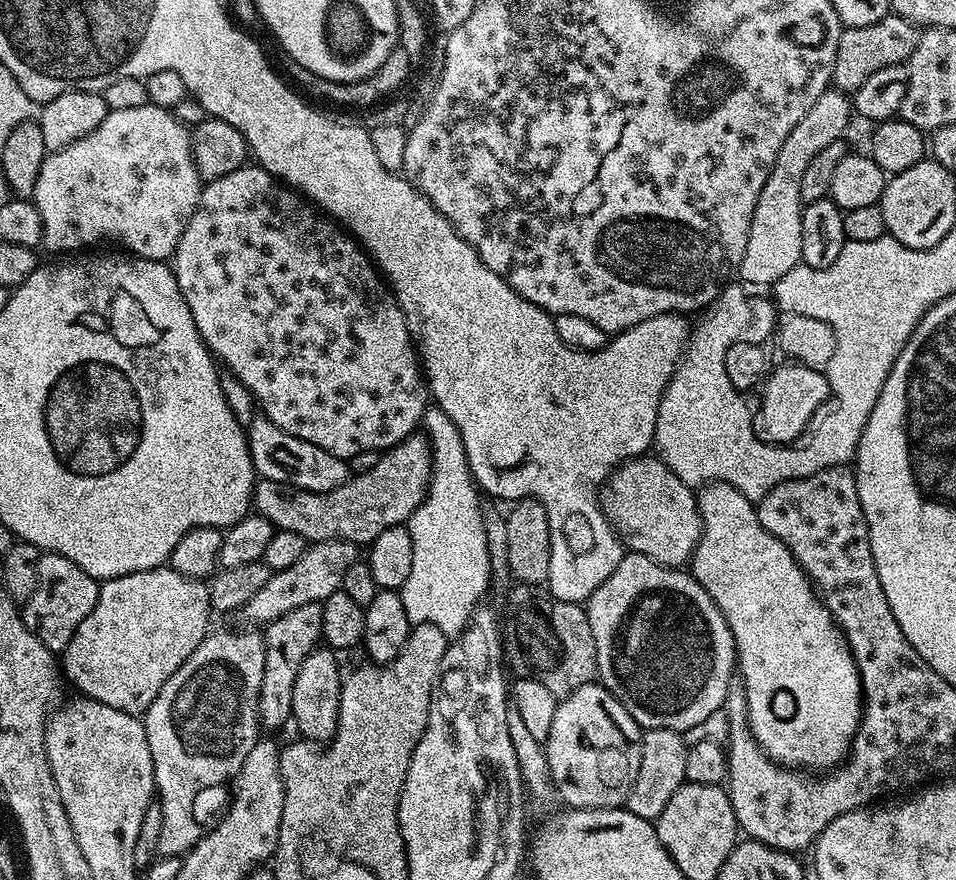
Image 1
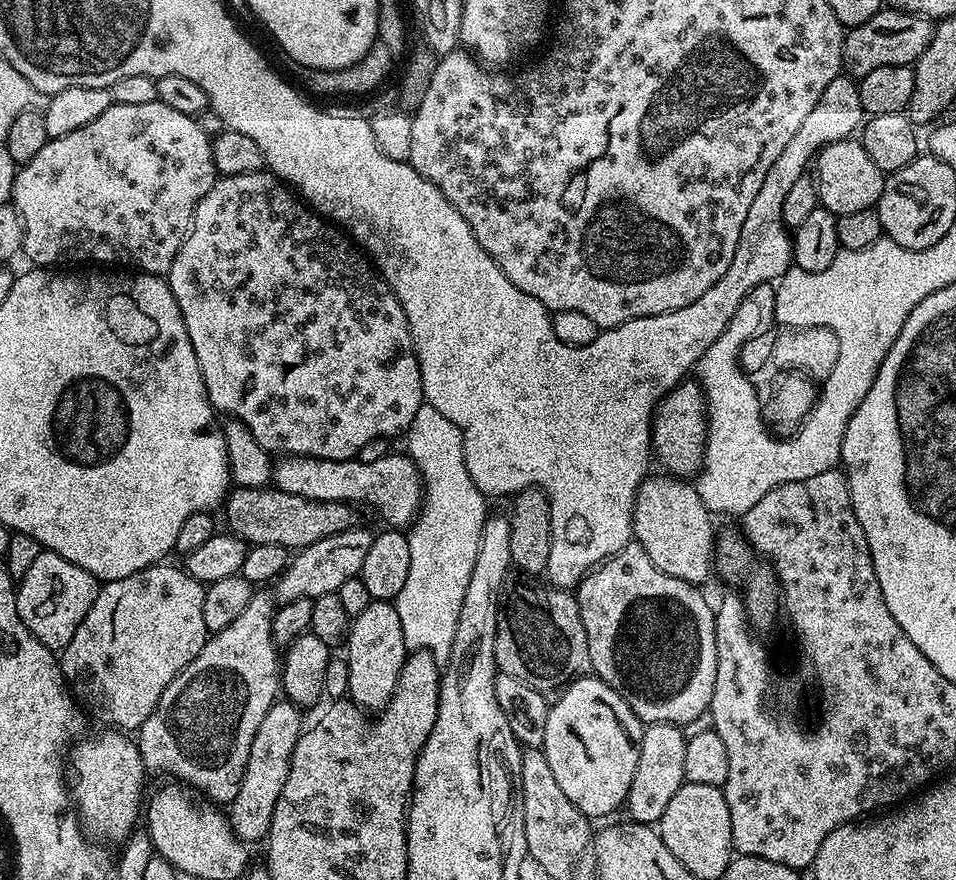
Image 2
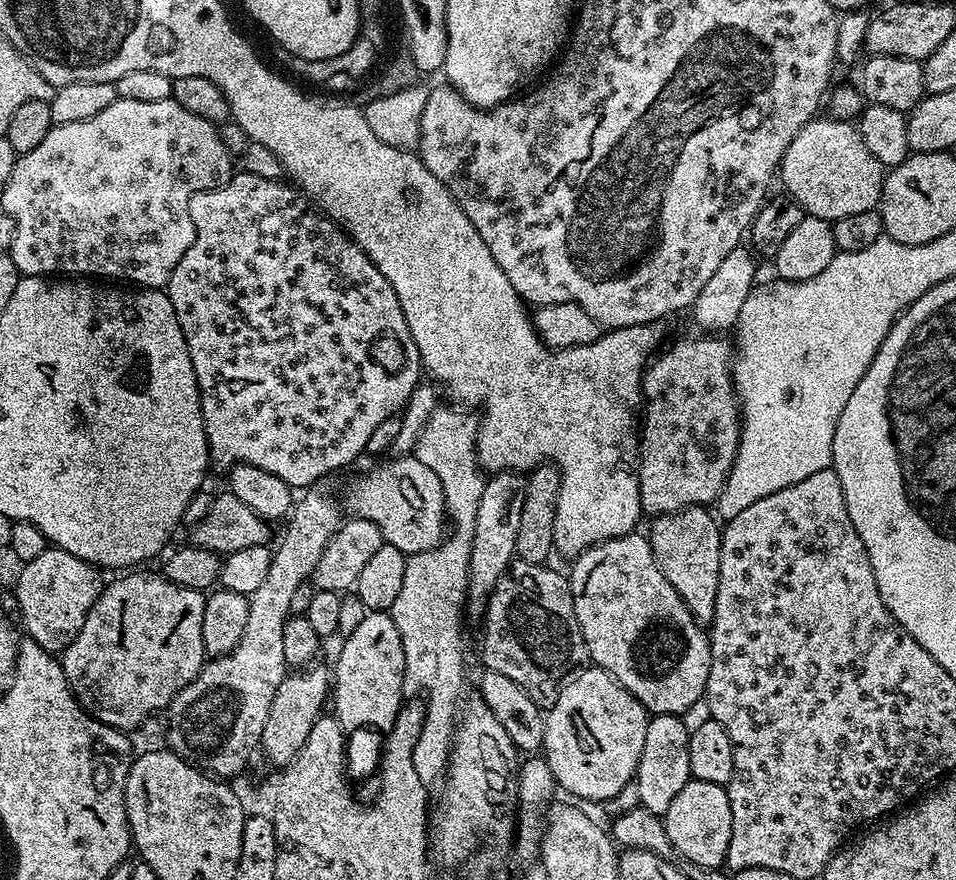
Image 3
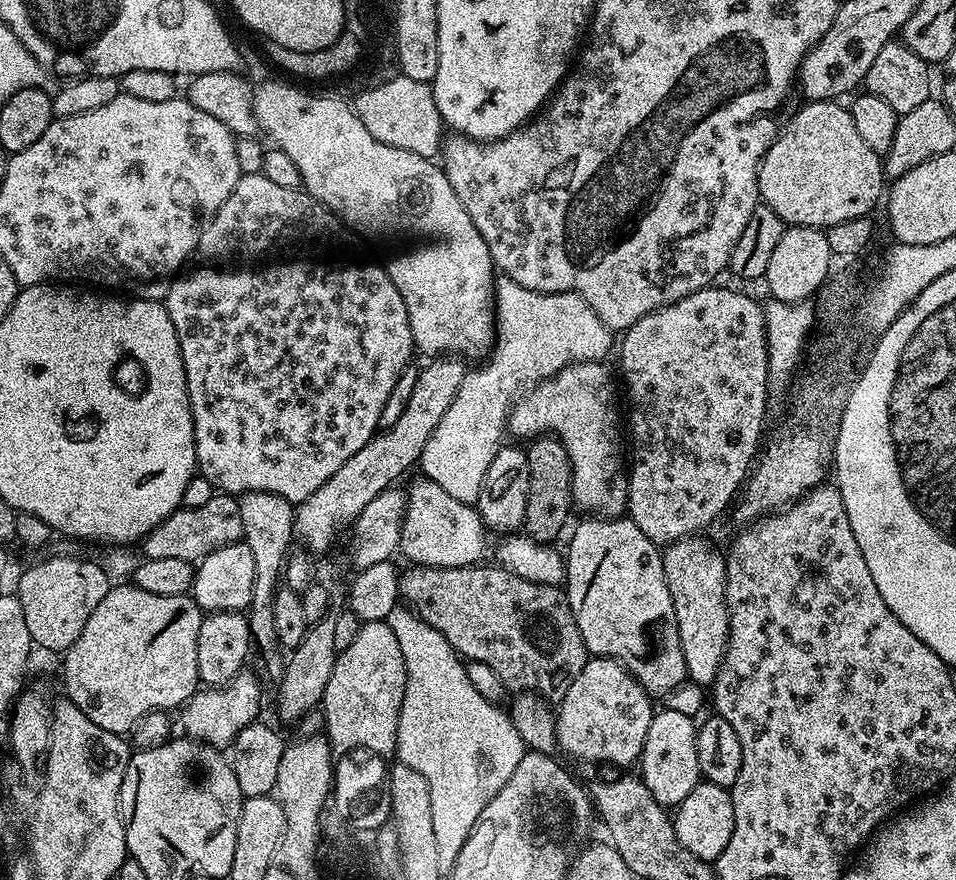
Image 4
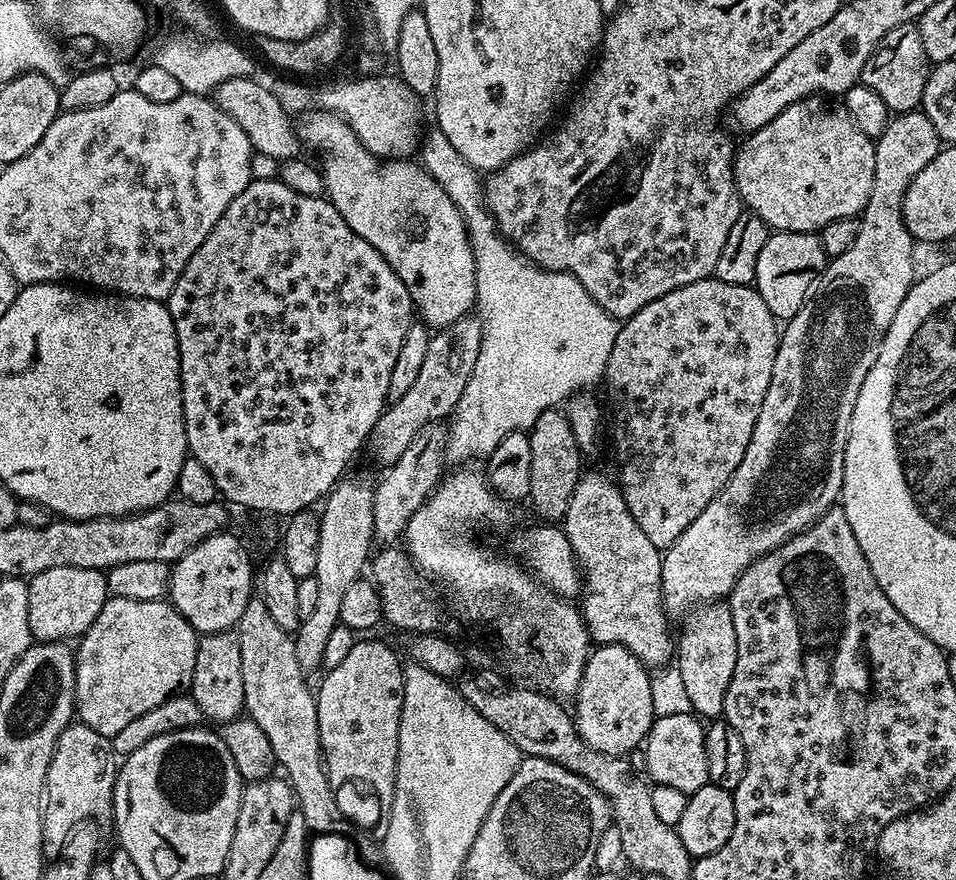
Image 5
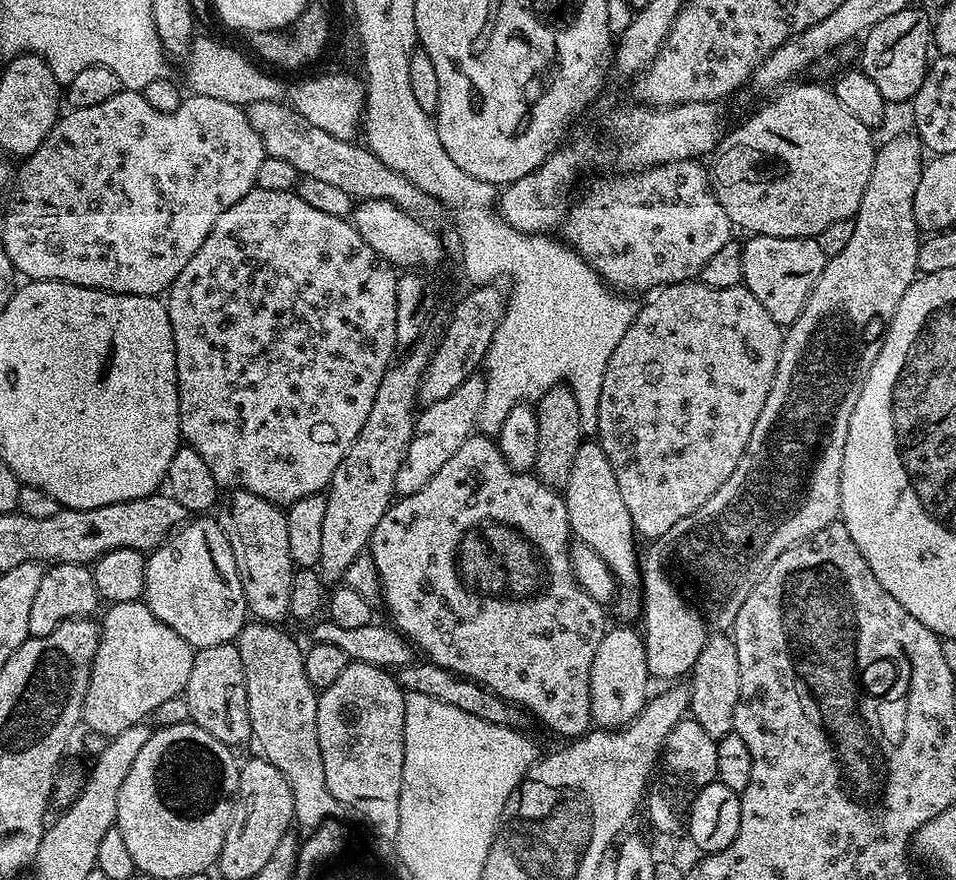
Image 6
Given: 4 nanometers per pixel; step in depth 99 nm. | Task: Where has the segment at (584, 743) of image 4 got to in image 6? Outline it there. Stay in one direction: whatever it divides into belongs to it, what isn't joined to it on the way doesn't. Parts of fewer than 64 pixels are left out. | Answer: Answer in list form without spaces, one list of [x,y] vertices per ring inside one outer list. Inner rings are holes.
[[[632,626],[609,627],[598,651],[594,653],[594,666],[590,666],[590,710],[592,723],[597,729],[617,729],[628,726],[650,699],[648,692],[648,663],[644,637]]]

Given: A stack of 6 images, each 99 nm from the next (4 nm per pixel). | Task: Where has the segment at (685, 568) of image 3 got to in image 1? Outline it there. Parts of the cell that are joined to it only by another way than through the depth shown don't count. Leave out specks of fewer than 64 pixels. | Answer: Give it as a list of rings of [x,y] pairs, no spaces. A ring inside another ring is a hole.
[[[645,454],[626,460],[599,489],[598,499],[604,510],[604,517],[608,519],[620,543],[628,552],[637,552],[654,562],[664,564],[667,568],[680,568],[687,565],[692,559],[694,550],[700,541],[702,522],[700,511],[696,505],[697,493],[689,484],[682,482],[672,471],[665,466],[655,455]]]

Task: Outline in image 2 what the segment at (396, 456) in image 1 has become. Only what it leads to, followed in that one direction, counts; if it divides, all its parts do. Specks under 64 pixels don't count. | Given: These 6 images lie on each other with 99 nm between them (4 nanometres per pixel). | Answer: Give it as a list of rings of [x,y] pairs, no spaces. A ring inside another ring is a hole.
[[[275,486],[266,488],[233,487],[223,505],[228,515],[231,535],[239,536],[249,545],[269,544],[289,550],[299,550],[314,542],[322,542],[330,534],[357,527],[357,509],[342,502],[318,502],[301,496],[291,496]]]

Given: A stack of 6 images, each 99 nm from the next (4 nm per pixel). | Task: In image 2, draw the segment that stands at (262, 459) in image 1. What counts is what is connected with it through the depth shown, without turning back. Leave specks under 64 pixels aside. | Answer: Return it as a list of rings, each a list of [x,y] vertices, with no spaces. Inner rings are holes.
[[[389,454],[378,458],[378,462],[284,456],[275,461],[272,481],[281,492],[291,496],[301,496],[318,502],[342,502],[353,506],[365,504],[366,507],[373,508],[392,530],[407,529],[419,516],[424,499],[424,482],[420,479],[416,463],[407,454]]]

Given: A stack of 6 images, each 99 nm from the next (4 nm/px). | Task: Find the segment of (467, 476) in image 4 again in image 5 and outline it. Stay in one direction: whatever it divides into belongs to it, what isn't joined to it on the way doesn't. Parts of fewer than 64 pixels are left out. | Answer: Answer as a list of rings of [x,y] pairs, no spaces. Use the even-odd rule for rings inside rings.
[[[439,130],[431,131],[423,133],[422,143],[418,149],[418,160],[424,169],[432,175],[434,182],[438,182],[438,186],[442,186],[442,190],[446,190],[446,194],[450,194],[454,206],[458,206],[458,210],[464,219],[464,224],[468,228],[468,241],[472,244],[474,278],[476,279],[476,303],[474,308],[478,313],[478,319],[482,326],[482,346],[478,350],[478,362],[474,362],[474,374],[470,374],[470,382],[466,382],[466,390],[462,390],[462,398],[458,398],[458,406],[452,411],[452,415],[446,424],[448,441],[444,447],[444,459],[449,465],[464,466],[469,462],[476,462],[479,456],[480,459],[487,458],[494,450],[494,446],[498,446],[498,442],[502,442],[502,438],[506,438],[506,434],[530,430],[534,426],[538,414],[542,414],[547,408],[563,405],[569,398],[591,389],[588,388],[591,384],[597,383],[599,385],[606,370],[606,362],[610,358],[610,350],[614,350],[614,338],[618,338],[620,324],[616,317],[611,316],[606,310],[602,310],[598,306],[598,302],[594,302],[594,298],[590,298],[586,286],[582,286],[582,282],[578,282],[578,278],[574,278],[572,273],[545,272],[543,268],[526,259],[521,252],[516,251],[501,236],[500,229],[496,226],[495,218],[488,213],[488,205],[484,203],[484,185],[481,173],[469,166],[462,158],[462,154],[458,154],[458,150],[454,150],[454,146],[450,146],[450,138],[446,138],[446,134],[442,134]]]

